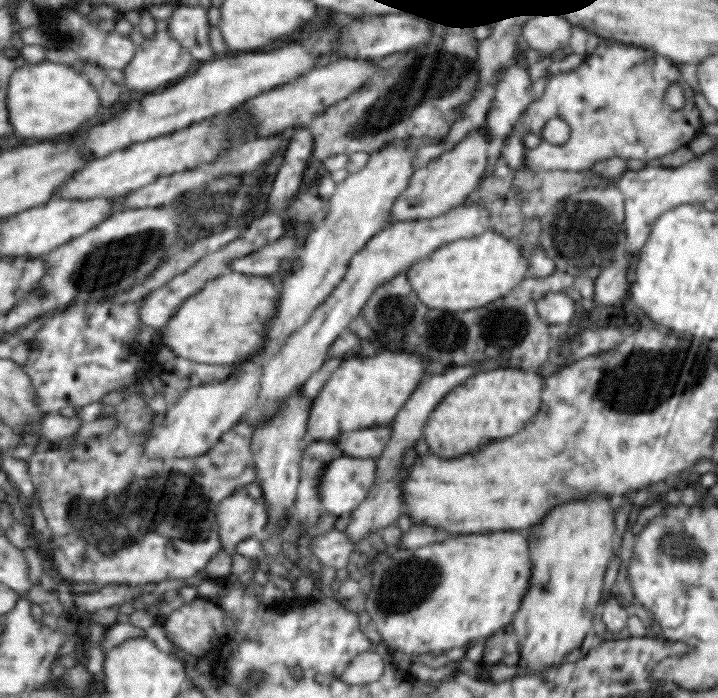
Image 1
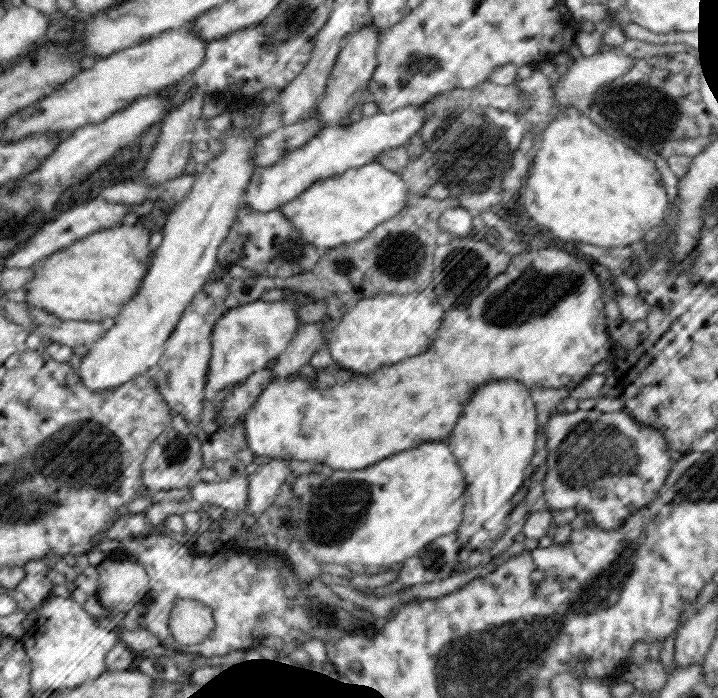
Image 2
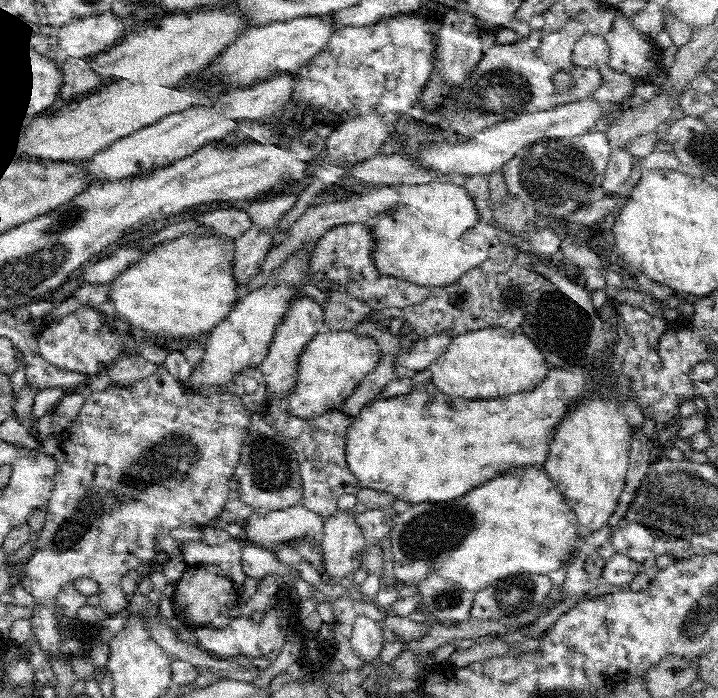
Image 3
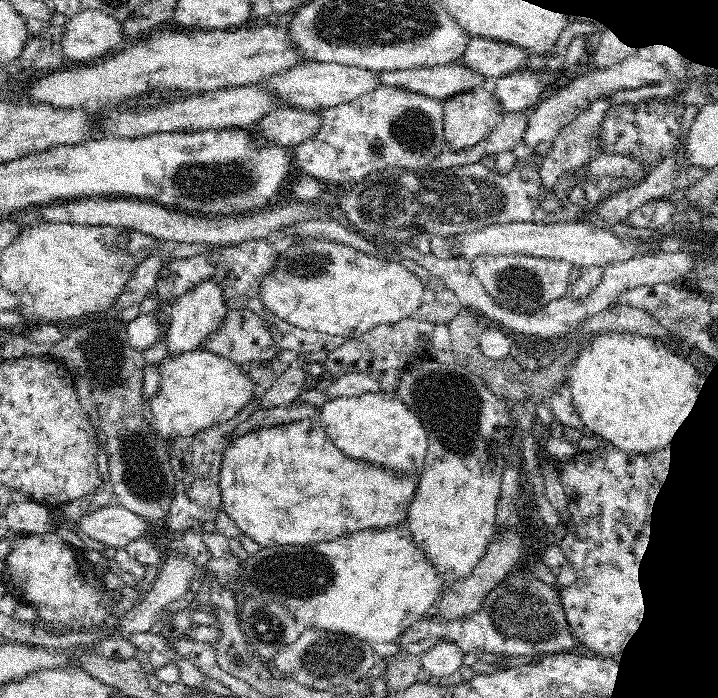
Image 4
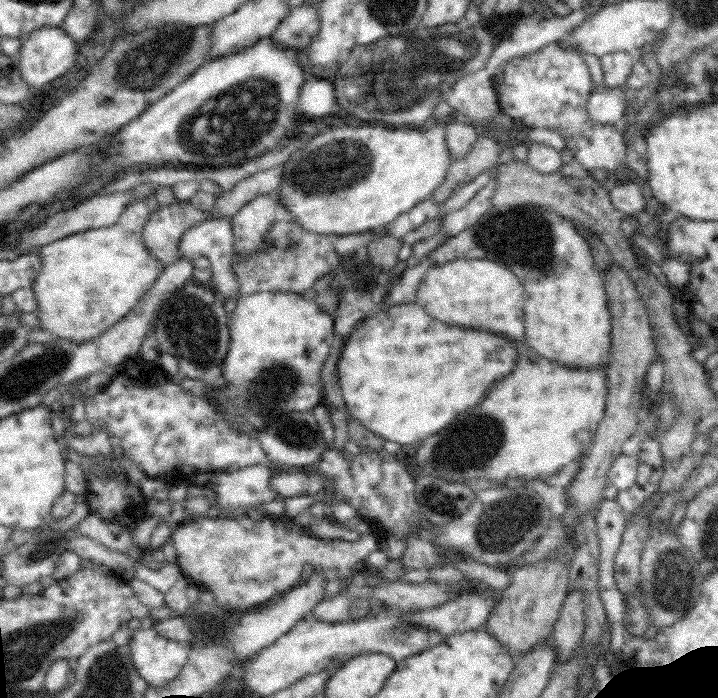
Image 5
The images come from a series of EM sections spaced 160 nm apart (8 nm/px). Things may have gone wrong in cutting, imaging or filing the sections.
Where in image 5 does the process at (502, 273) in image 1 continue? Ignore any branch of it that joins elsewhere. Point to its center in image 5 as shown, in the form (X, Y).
(353, 178)

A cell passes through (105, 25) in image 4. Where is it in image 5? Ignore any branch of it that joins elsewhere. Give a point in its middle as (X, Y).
(49, 54)

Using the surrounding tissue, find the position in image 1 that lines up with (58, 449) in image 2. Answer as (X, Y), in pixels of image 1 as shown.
(144, 489)

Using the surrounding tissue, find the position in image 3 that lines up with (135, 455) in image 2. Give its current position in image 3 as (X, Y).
(228, 467)

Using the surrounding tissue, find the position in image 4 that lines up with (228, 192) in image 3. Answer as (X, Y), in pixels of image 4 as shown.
(171, 189)

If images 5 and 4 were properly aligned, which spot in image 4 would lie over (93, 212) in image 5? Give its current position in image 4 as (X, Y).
(60, 212)

